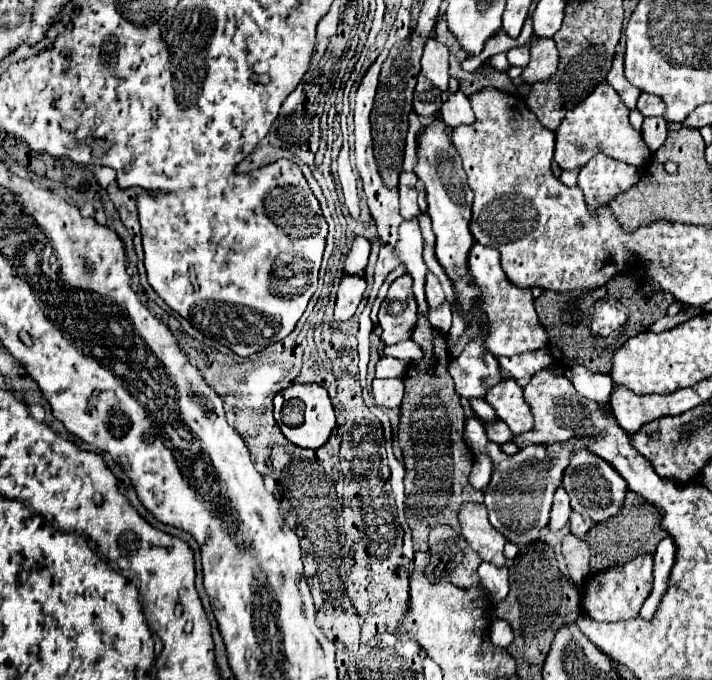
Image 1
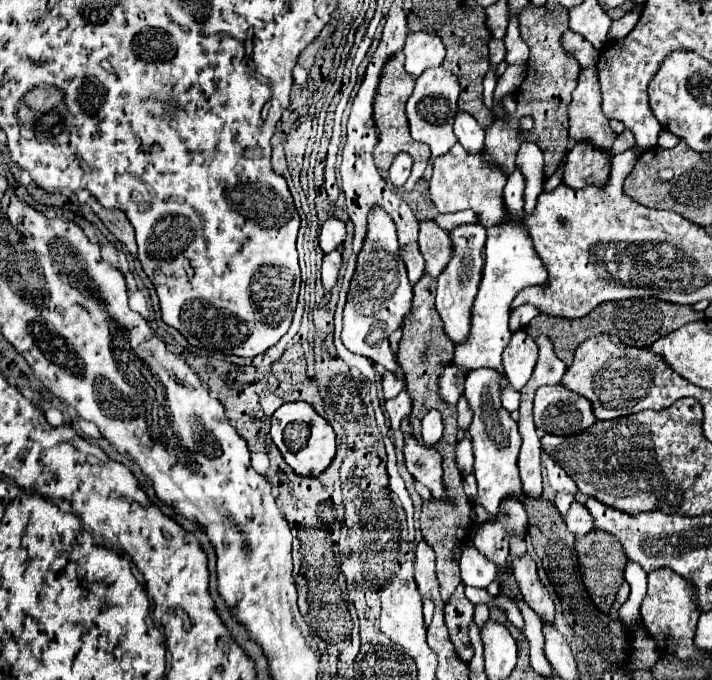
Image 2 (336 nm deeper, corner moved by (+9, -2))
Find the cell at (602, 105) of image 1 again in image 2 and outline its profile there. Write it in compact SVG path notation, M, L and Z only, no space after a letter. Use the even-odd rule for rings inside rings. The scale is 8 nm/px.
M596 67L582 69L578 87L568 105L568 137L578 143L592 143L610 149L616 133L610 129L602 111L602 95Z

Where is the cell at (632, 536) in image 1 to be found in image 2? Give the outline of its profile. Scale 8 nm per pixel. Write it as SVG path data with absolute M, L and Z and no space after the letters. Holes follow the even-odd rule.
M592 529L588 535L576 539L574 551L578 553L578 561L582 567L582 579L584 579L584 585L588 589L592 601L596 603L596 607L600 607L600 611L608 613L608 609L614 603L616 591L618 591L620 583L624 581L624 567L628 563L628 555L624 555L624 547L610 533Z

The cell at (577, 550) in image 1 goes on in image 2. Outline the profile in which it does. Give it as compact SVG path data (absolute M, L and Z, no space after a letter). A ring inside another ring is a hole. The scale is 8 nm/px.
M558 493L558 495L556 495L554 505L556 505L556 509L560 511L560 515L562 515L562 517L566 517L568 507L570 507L570 503L572 503L572 501L574 501L574 495L570 495L570 493Z

